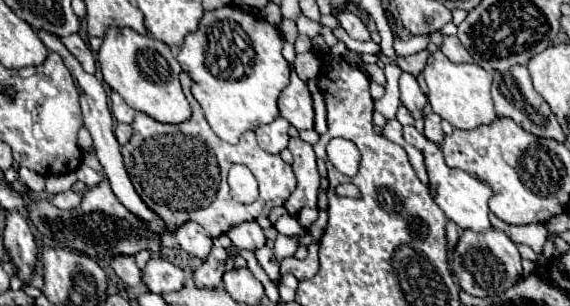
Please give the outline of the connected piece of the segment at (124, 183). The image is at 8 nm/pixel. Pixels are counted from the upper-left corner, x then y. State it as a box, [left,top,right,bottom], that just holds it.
[37,31,167,235]

